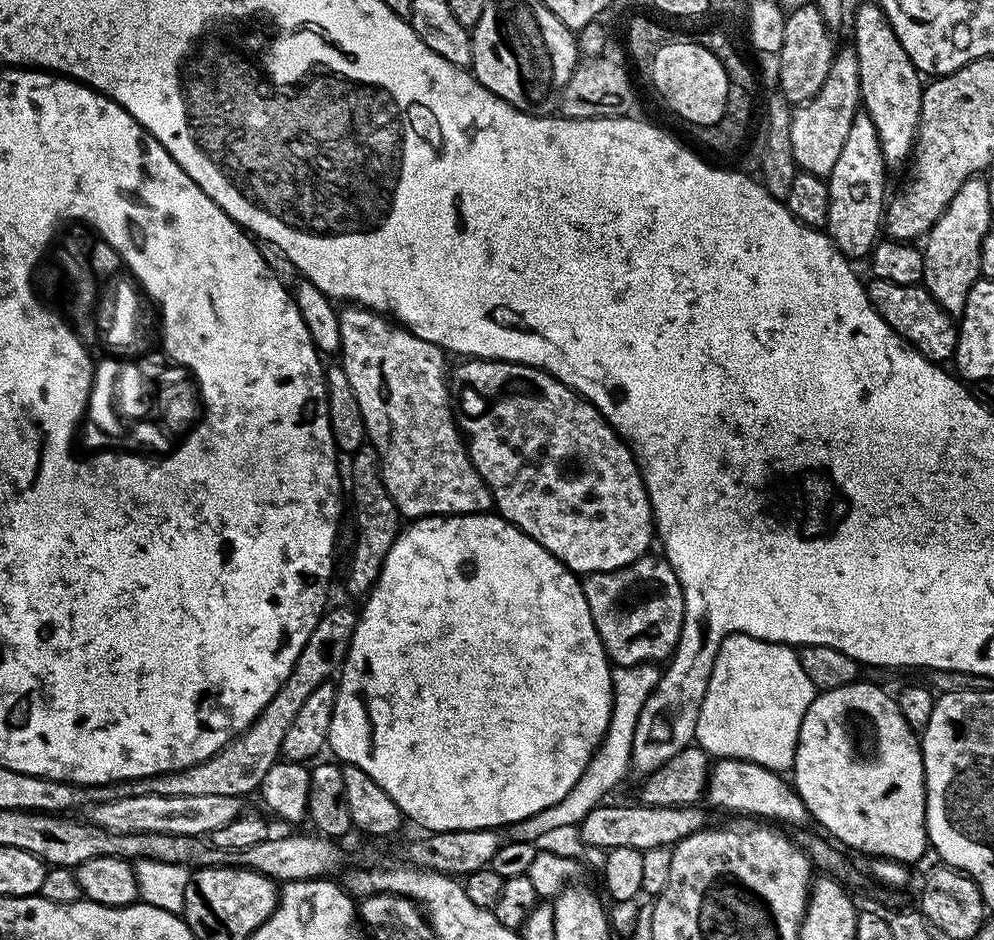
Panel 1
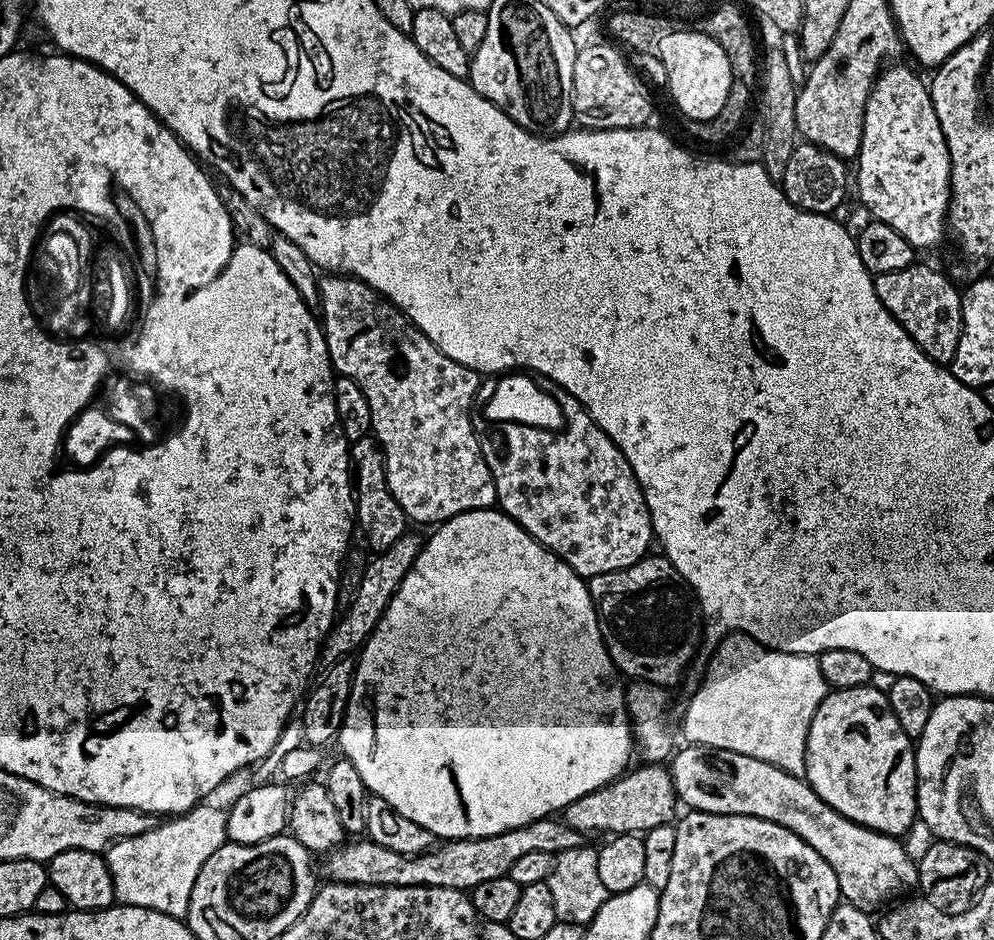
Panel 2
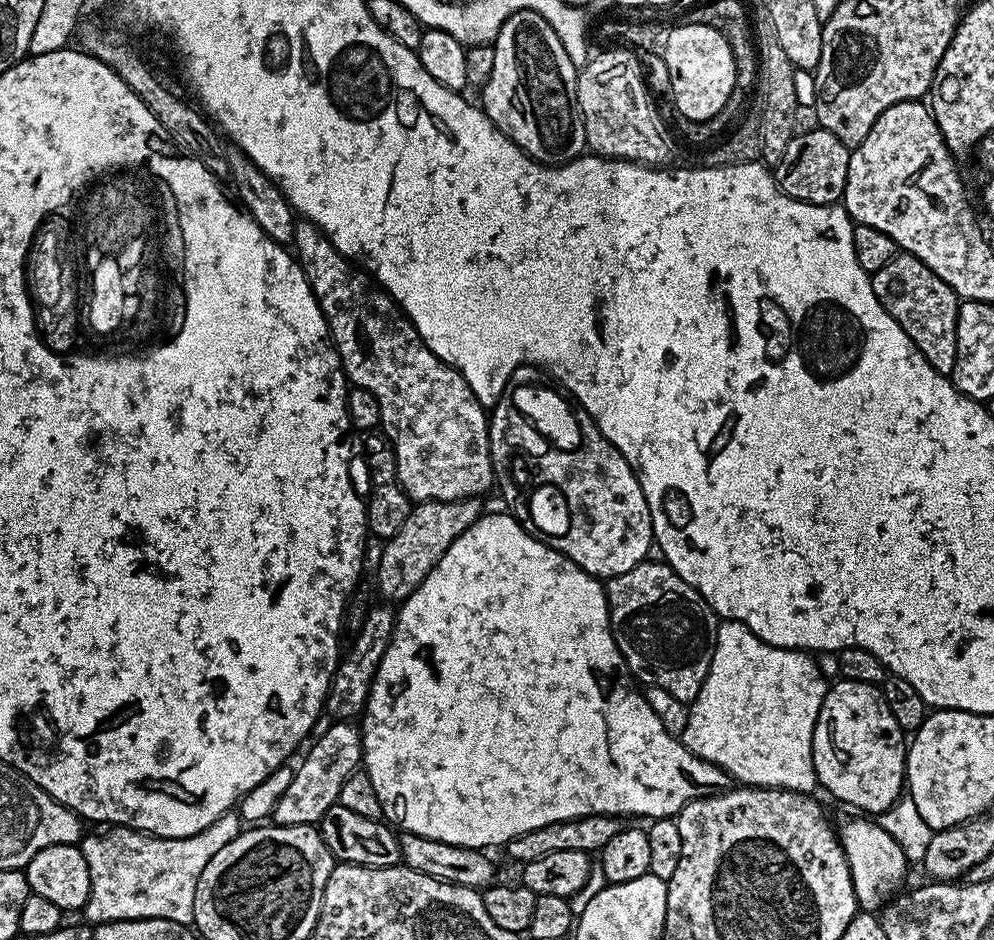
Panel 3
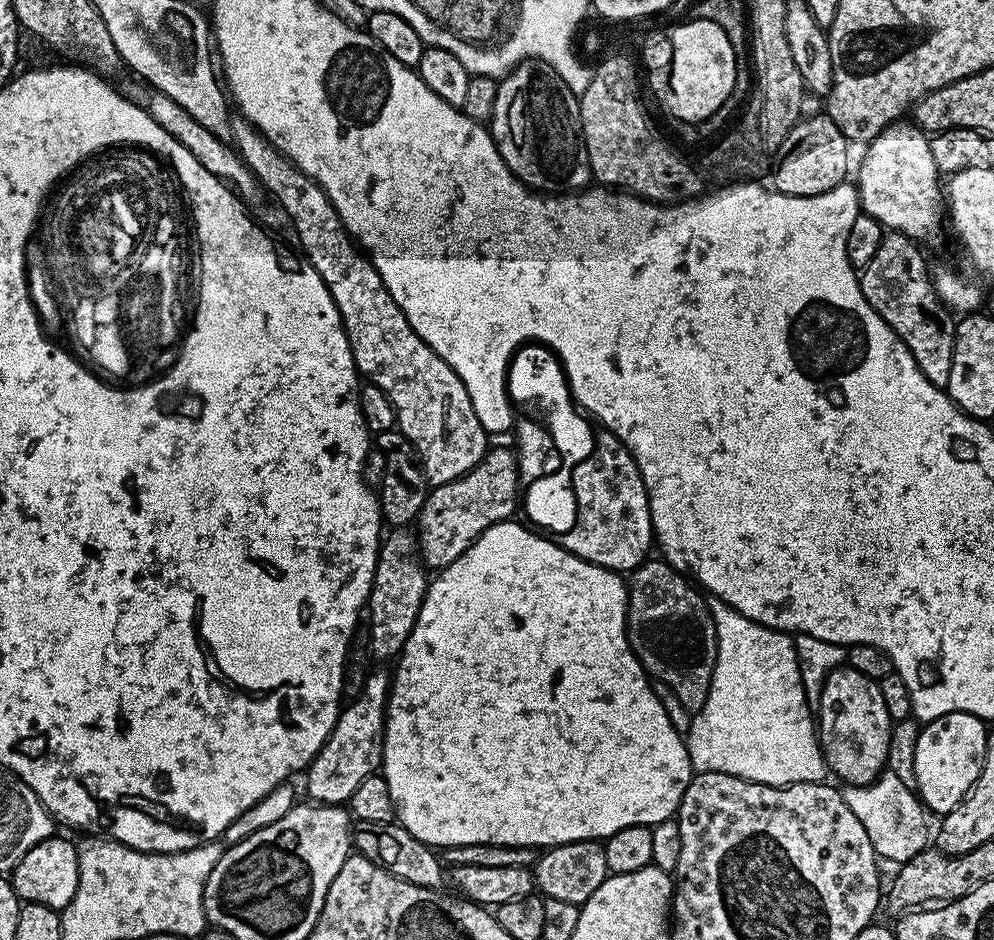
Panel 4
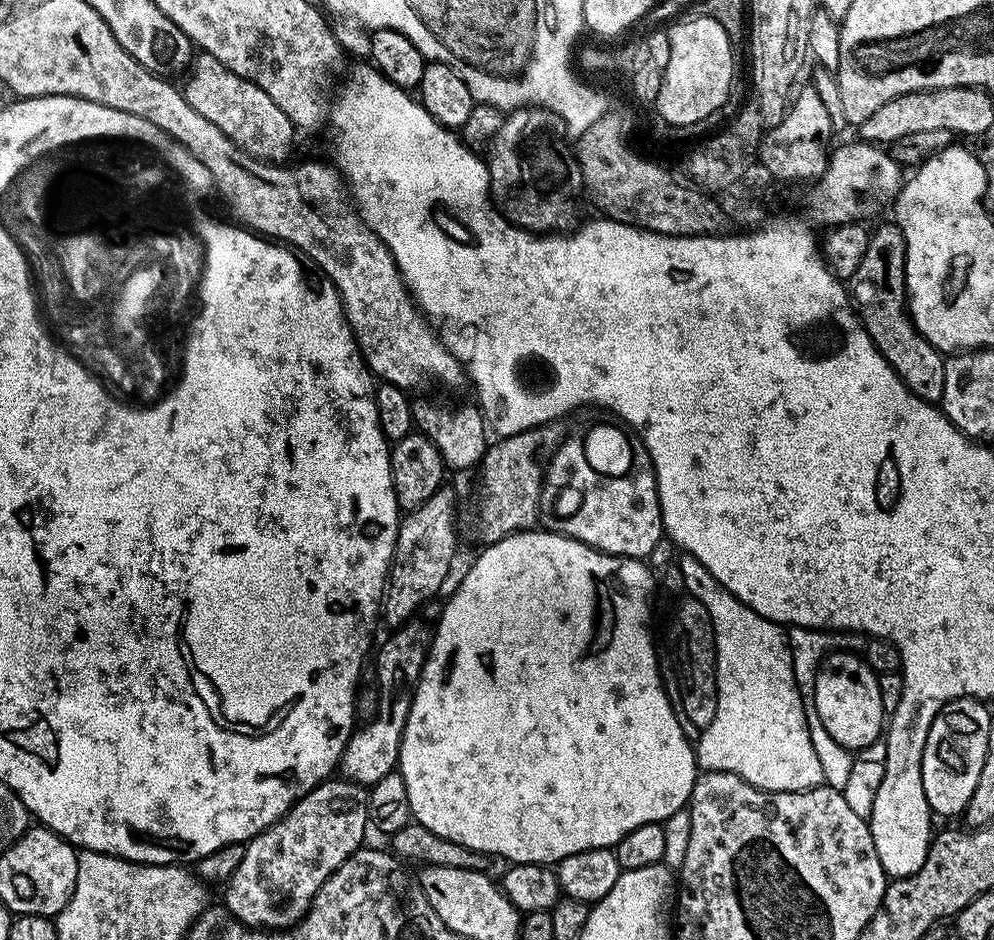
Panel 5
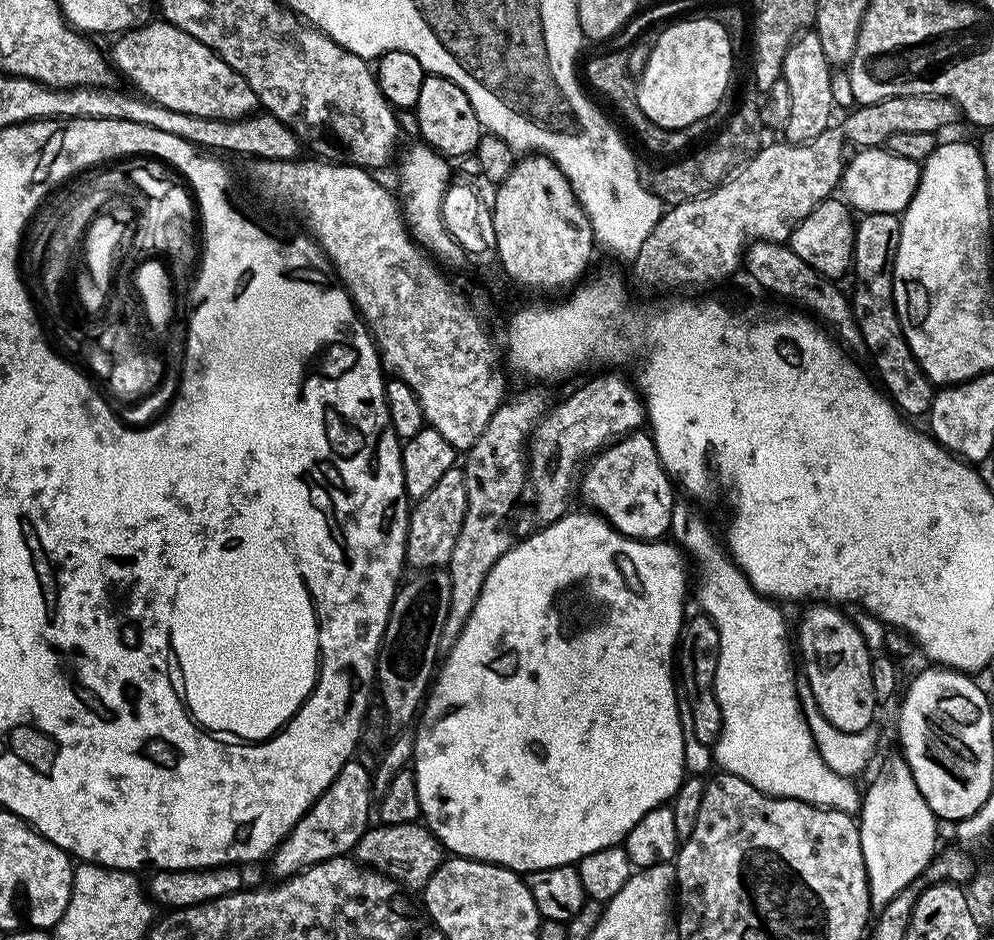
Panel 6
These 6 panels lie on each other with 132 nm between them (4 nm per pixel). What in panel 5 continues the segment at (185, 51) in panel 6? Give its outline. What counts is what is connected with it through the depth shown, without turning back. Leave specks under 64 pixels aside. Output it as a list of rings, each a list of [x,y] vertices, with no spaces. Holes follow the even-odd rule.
[[[200,52],[193,59],[187,76],[188,81],[182,84],[186,102],[190,102],[190,106],[202,114],[202,118],[214,122],[214,126],[218,126],[218,130],[222,130],[222,134],[234,142],[234,146],[268,164],[287,165],[291,161],[288,159],[296,152],[298,130],[290,118],[278,110],[262,86],[254,86],[254,82],[234,74],[209,52]]]

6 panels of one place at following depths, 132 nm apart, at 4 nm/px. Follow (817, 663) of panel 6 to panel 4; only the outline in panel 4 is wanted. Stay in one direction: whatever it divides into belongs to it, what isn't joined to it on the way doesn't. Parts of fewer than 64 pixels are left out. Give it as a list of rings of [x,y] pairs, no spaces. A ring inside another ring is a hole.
[[[847,666],[833,669],[825,678],[818,711],[818,739],[825,765],[845,785],[871,784],[888,763],[894,722],[886,714],[877,681]]]

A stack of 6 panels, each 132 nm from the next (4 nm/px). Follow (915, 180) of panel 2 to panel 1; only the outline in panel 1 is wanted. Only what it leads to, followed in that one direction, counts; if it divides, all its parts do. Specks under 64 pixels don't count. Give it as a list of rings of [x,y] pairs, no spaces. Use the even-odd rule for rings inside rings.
[[[875,2],[864,4],[852,20],[851,47],[856,49],[860,99],[863,111],[874,122],[882,146],[885,165],[900,164],[909,159],[916,143],[916,127],[920,121],[922,76],[910,62],[898,34],[890,26],[884,11]]]

